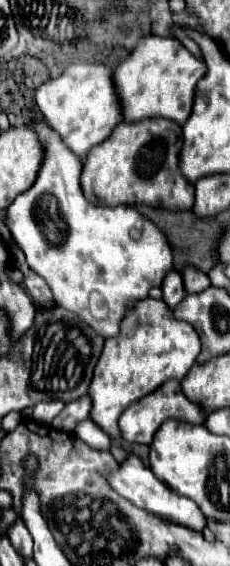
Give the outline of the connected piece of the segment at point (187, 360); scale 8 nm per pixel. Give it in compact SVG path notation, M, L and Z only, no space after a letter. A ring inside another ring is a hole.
M145 297L135 301L121 321L121 333L105 341L103 353L95 367L95 377L89 387L89 395L93 399L93 423L97 423L109 437L119 439L119 415L131 403L155 391L165 381L183 379L193 367L199 349L201 341L193 325L187 321L177 321L163 299Z

